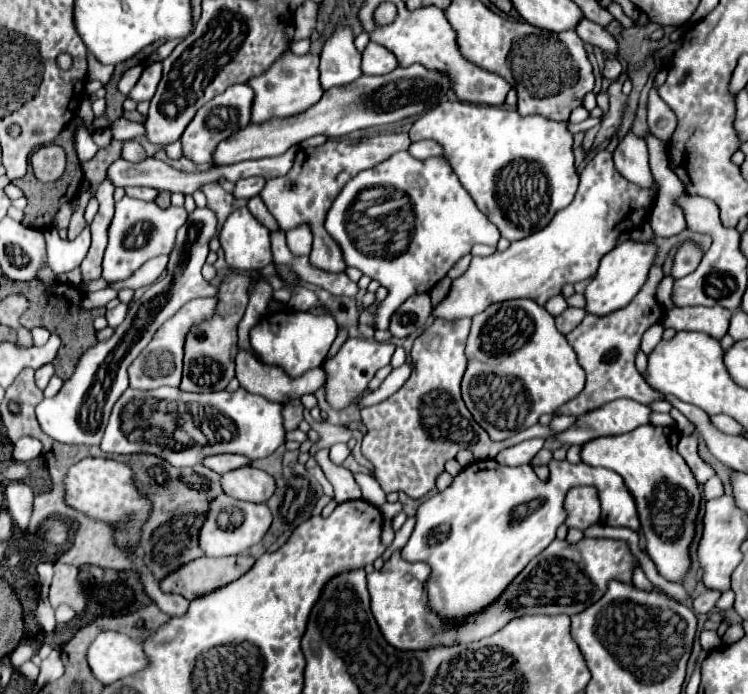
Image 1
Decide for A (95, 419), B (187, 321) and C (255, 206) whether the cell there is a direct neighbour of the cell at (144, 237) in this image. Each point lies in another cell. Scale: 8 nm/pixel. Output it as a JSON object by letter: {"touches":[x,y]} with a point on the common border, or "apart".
{"A":{"touches":[176,233]},"B":"apart","C":"apart"}

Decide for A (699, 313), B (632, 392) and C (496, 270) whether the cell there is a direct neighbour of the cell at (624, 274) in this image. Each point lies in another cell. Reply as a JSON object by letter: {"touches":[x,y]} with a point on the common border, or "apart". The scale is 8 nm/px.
{"A":"apart","B":{"touches":[629,301]},"C":{"touches":[600,260]}}

